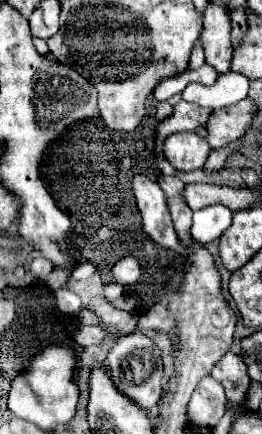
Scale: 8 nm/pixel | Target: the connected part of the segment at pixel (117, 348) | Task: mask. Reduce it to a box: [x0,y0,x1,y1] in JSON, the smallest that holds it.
[107,331,163,409]

